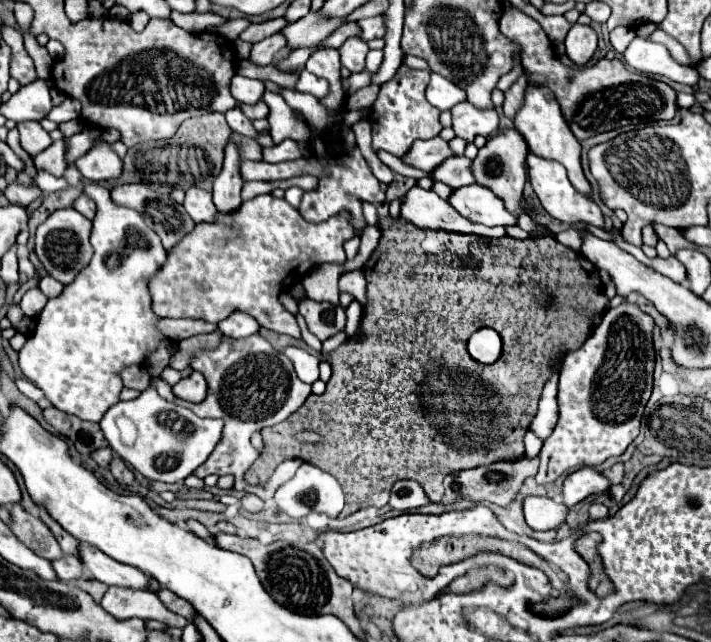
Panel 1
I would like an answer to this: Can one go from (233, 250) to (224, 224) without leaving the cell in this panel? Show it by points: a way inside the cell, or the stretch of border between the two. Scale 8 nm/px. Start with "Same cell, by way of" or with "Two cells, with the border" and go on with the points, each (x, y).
Same cell, by way of (231, 237)

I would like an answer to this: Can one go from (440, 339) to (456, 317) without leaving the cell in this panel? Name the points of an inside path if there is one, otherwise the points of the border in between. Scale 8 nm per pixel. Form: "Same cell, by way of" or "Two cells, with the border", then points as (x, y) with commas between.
Same cell, by way of (446, 338), (449, 329)

